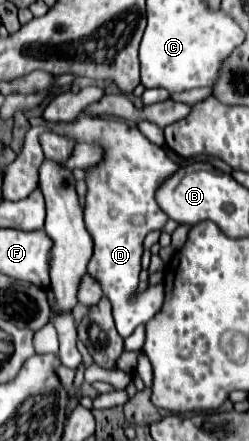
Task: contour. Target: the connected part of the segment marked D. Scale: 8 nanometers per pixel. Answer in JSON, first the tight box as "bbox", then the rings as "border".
{"bbox":[37,116,179,338],"border":[[[95,116],[79,118],[77,122],[49,124],[39,118],[37,124],[71,136],[79,142],[97,142],[105,150],[101,164],[89,168],[87,178],[87,204],[85,204],[85,226],[95,242],[95,252],[89,262],[89,274],[103,286],[109,302],[113,304],[113,318],[117,332],[127,338],[139,324],[147,324],[163,308],[165,288],[151,286],[139,292],[139,272],[143,240],[153,230],[163,230],[167,224],[167,214],[159,208],[155,194],[161,184],[171,178],[179,166],[167,158],[161,146],[151,144],[137,128],[127,126],[117,120],[101,120]]]}

